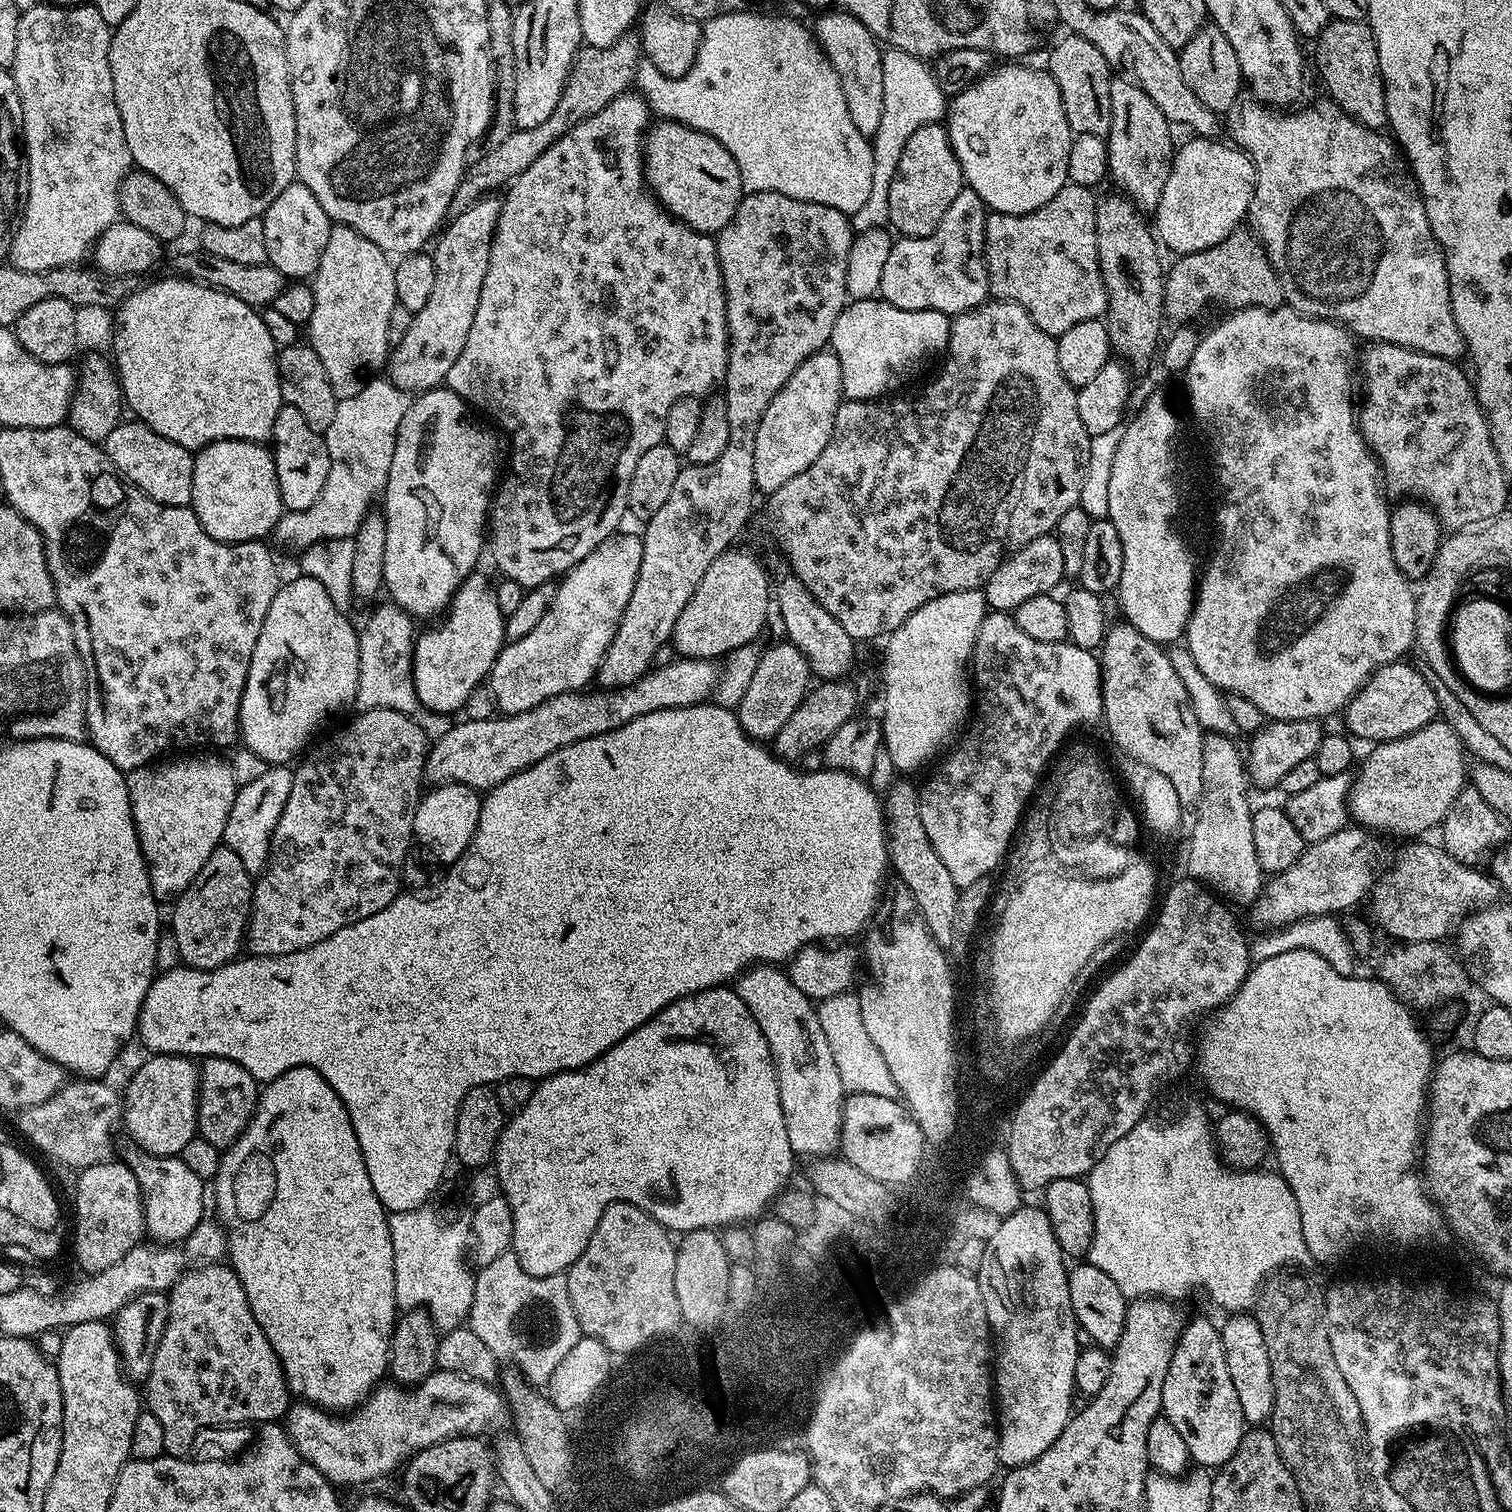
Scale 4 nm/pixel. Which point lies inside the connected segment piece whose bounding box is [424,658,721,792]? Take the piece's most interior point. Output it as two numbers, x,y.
482,753

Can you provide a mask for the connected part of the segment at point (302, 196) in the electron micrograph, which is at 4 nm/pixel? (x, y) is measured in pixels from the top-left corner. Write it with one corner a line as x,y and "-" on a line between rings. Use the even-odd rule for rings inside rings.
293,182
278,194
278,198
274,198
274,202
270,202
262,219
266,226
268,263
292,282
304,282
315,277
318,262
322,262
322,250
326,250
326,242
330,242
334,223
326,210
322,210
322,202
314,198
305,184

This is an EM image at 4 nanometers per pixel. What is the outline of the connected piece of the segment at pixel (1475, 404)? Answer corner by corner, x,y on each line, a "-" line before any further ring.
1372,342
1365,348
1368,349
1365,352
1363,349
1362,355
1358,360
1359,371
1360,368
1364,371
1364,405
1359,405
1358,423
1360,432
1364,436
1364,441
1371,448
1372,455
1376,457
1376,462
1380,466
1383,487
1387,491
1389,488
1392,492
1401,492
1404,495
1401,497
1415,498
1417,501
1427,504
1436,513
1436,517
1440,519
1441,525
1448,530
1468,530
1473,526
1487,524
1489,520
1499,516
1501,512
1505,511
1507,505
1504,503
1508,500
1508,484
1510,484
1510,480
1509,477
1504,475
1504,467
1492,445
1488,419
1484,417
1484,411
1480,408
1476,390
1469,373
1467,376
1459,368
1461,365
1457,361
1438,358
1425,352
1415,352
1402,346

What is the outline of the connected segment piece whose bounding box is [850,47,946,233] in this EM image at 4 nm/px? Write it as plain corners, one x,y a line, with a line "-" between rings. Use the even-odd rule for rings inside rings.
885,47
882,52
882,118
878,130
870,138
874,154
874,182
862,210
850,217
857,233
871,228
883,228
888,224
890,214
890,182
898,170
898,158
910,142
910,134
922,126
939,121
946,112
946,93
936,78
936,73
928,68
923,59
912,56
906,50

